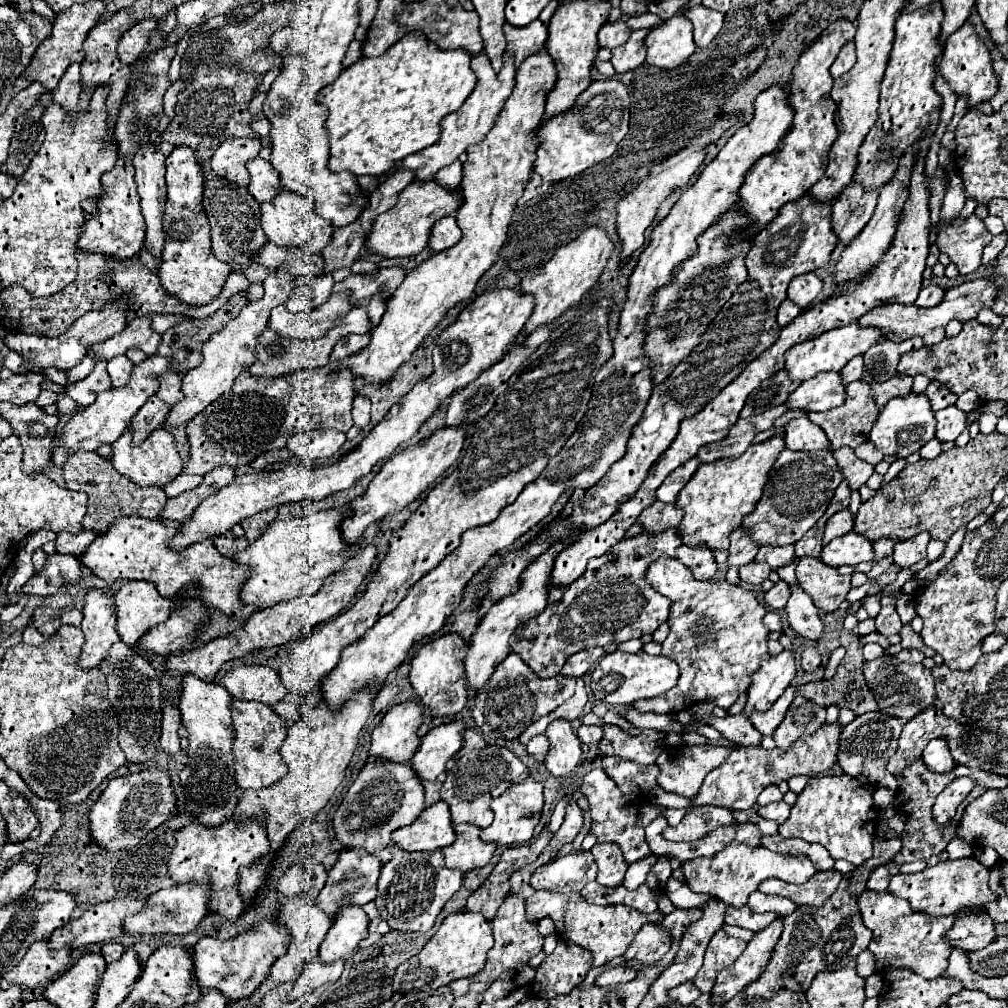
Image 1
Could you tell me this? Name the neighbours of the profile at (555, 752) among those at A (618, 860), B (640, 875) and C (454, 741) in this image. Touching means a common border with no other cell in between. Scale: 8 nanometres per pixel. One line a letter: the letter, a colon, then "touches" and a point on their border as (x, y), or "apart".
A: apart
B: apart
C: apart

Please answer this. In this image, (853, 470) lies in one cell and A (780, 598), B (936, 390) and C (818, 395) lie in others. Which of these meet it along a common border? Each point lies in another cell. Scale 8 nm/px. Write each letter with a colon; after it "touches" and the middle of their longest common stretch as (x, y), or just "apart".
A: apart
B: apart
C: apart

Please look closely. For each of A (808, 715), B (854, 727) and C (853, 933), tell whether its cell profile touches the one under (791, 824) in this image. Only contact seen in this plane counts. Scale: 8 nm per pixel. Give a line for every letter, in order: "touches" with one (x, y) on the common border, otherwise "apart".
A: apart
B: touches (850, 776)
C: touches (871, 854)

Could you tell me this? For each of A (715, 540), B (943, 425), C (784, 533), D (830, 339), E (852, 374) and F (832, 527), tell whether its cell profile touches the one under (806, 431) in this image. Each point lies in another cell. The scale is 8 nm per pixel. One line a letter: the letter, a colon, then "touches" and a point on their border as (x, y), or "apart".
A: touches (783, 439)
B: apart
C: touches (805, 450)
D: apart
E: apart
F: apart

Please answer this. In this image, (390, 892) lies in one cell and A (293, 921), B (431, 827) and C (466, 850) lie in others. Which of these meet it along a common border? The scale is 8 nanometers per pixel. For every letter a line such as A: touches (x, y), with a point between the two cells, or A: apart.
A: apart
B: touches (418, 850)
C: touches (449, 867)

